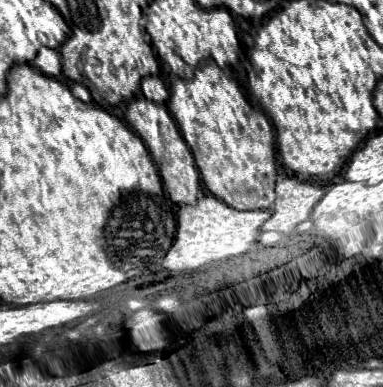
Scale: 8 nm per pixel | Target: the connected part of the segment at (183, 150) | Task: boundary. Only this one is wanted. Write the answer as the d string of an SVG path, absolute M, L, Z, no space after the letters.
M133 99L129 103L127 115L125 115L127 123L131 125L131 129L143 139L143 143L147 145L155 165L159 167L161 179L163 179L163 187L167 189L169 197L173 203L189 203L189 205L196 205L198 194L200 192L200 177L193 161L193 153L187 147L185 139L179 133L179 127L175 125L171 113L157 105L151 103L149 99Z

